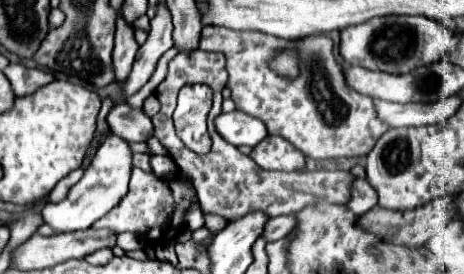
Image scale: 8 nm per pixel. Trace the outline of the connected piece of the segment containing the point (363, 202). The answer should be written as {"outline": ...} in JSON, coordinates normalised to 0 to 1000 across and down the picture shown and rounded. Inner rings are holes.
{"outline":[[[763,650],[763,664],[754,672],[754,730],[746,745],[750,774],[763,788],[780,788],[797,759],[806,759],[810,737],[815,737],[810,693],[789,657]]]}

